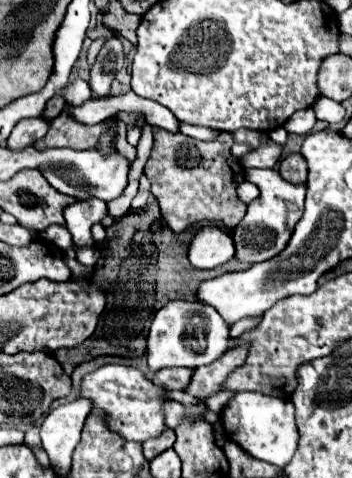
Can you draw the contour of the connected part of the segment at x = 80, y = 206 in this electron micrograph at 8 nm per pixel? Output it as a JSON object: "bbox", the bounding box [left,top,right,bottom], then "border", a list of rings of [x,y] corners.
{"bbox":[64,197,110,245],"border":[[[94,197],[69,205],[64,213],[66,213],[64,217],[68,223],[68,231],[72,233],[72,239],[76,245],[92,245],[90,227],[96,221],[104,221],[110,217],[106,203],[100,199],[94,199]]]}

